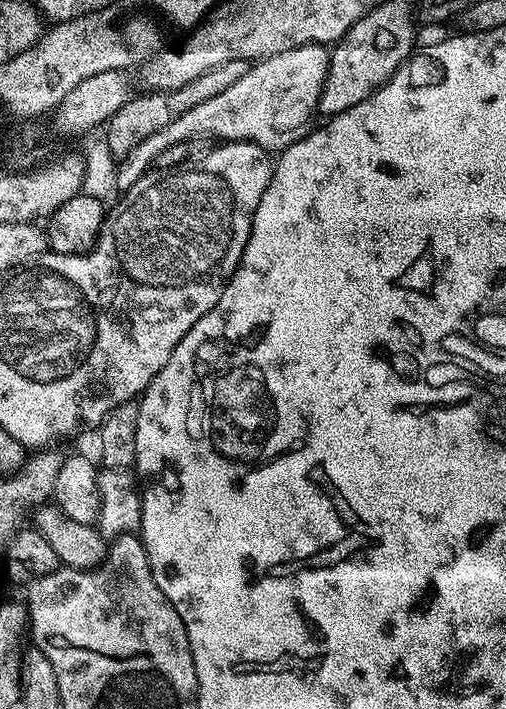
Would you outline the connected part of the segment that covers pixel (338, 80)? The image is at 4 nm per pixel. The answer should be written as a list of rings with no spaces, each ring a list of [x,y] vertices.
[[[382,2],[358,18],[358,22],[354,22],[354,26],[350,26],[346,35],[331,49],[328,77],[324,83],[324,92],[320,95],[319,115],[331,118],[339,112],[350,110],[350,106],[358,106],[358,102],[370,98],[372,92],[377,92],[412,55],[412,43],[416,40],[415,23],[413,5],[411,8],[408,4],[388,2]]]

